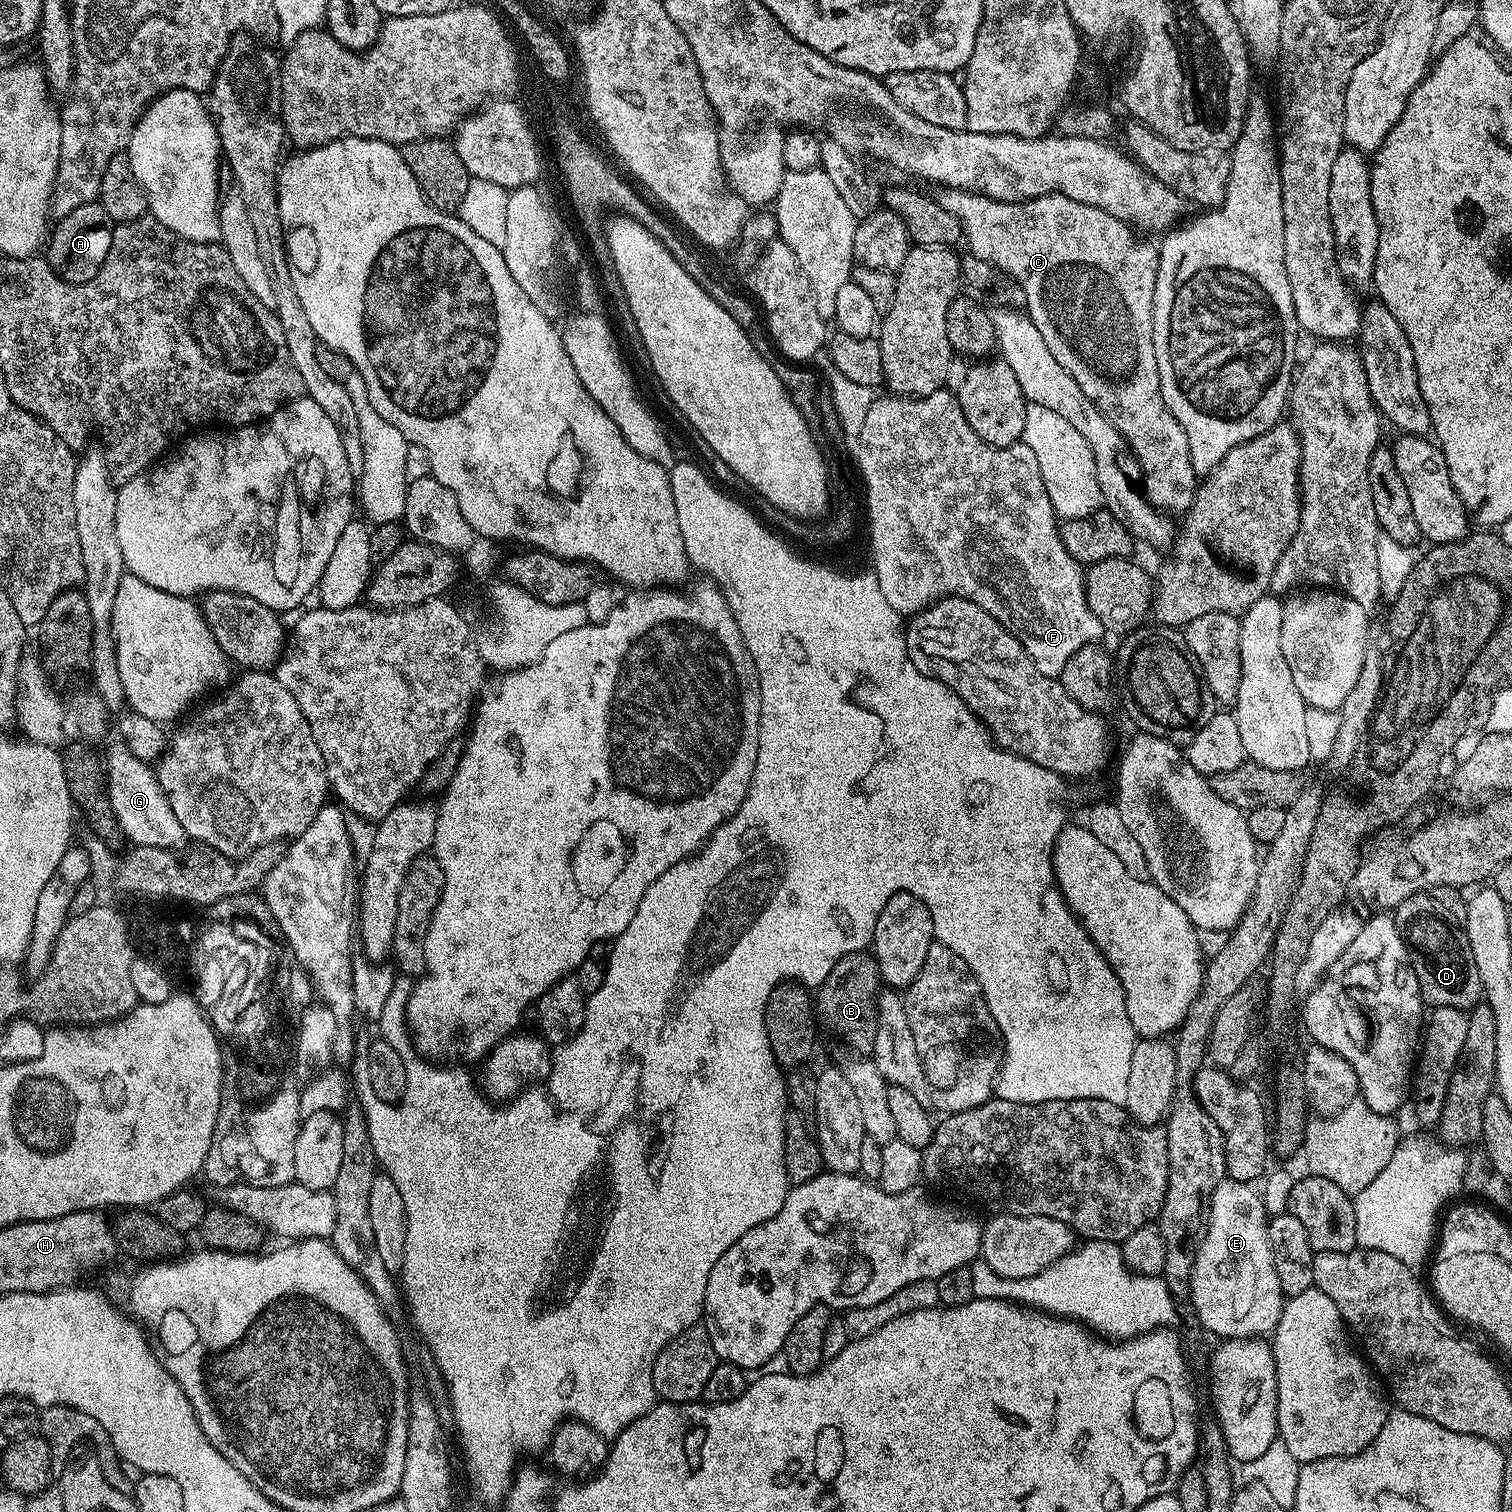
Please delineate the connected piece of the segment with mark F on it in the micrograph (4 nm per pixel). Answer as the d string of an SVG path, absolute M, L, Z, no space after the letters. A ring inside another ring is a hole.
M941 390L929 396L881 395L867 411L861 434L856 437L855 444L856 464L861 478L864 479L864 500L868 503L868 540L872 543L871 571L882 590L882 595L886 597L886 602L894 606L901 618L915 617L917 612L931 608L937 600L943 600L945 596L960 596L963 600L982 606L986 614L990 614L1003 628L1017 636L1036 669L1042 675L1053 678L1059 677L1062 666L1066 666L1066 662L1070 662L1070 658L1074 658L1078 650L1099 641L1099 636L1105 635L1104 628L1086 602L1085 569L1063 545L1058 517L1054 506L1050 506L1050 494L1046 494L1046 486L1042 486L1042 470L1038 470L1038 458L1034 458L1034 450L1030 450L1030 446L1021 442L1005 448L995 448L982 442L982 438L974 434L970 422L966 422L959 399L948 390Z

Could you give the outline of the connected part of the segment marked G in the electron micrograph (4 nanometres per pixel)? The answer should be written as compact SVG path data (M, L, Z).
M117 742L108 752L108 760L106 756L106 795L112 813L116 815L116 822L121 833L132 839L133 845L154 846L168 849L179 849L179 844L186 840L182 826L178 822L178 818L174 818L174 814L170 810L170 802L166 798L166 794L162 790L162 786L156 780L156 774L153 765L149 761L138 758L123 743Z

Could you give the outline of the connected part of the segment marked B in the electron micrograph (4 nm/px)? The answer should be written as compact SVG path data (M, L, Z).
M868 950L846 954L817 988L820 989L814 992L814 1012L819 1023L823 1027L825 1024L852 1051L853 1057L871 1057L876 1037L876 998L882 991L875 956Z

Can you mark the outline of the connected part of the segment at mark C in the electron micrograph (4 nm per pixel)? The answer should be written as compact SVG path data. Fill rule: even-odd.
M940 188L935 193L934 198L942 206L942 210L950 210L950 214L954 214L954 218L958 218L966 244L968 240L967 251L971 255L990 262L1003 275L1005 272L1006 275L1013 276L1013 278L1008 278L1014 281L1015 287L1022 297L1026 315L1034 322L1034 326L1038 326L1038 334L1042 334L1046 346L1050 346L1050 354L1054 354L1054 358L1058 358L1058 366L1062 366L1062 370L1066 370L1070 374L1070 378L1074 378L1074 382L1078 382L1078 386L1082 386L1082 392L1090 398L1090 402L1094 402L1096 409L1113 424L1117 432L1120 433L1123 443L1132 447L1130 449L1131 455L1136 463L1140 465L1142 473L1144 499L1153 508L1164 514L1172 514L1168 512L1187 513L1196 497L1198 474L1190 462L1190 442L1186 442L1186 434L1181 430L1180 423L1174 418L1174 414L1170 414L1170 410L1162 398L1160 379L1158 378L1158 358L1154 358L1152 307L1154 306L1154 282L1158 278L1158 266L1160 265L1160 253L1157 245L1155 243L1151 244L1148 240L1143 240L1143 238L1148 238L1137 234L1125 221L1112 216L1106 210L1086 206L1082 202L1074 202L1074 198L1066 198L1061 192L1051 192L1048 196L1024 200L1020 204L1002 202L985 196L982 192L967 192L961 188Z

